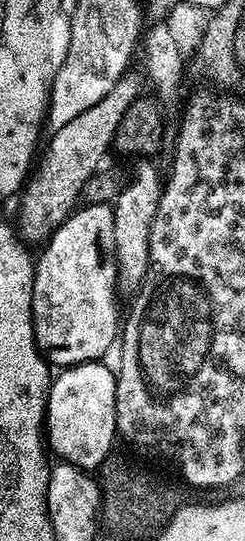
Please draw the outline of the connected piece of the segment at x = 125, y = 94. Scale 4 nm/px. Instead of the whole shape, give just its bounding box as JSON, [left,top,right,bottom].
[17,70,145,245]

